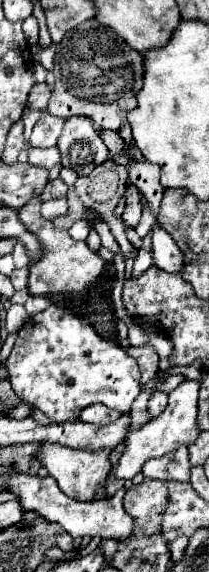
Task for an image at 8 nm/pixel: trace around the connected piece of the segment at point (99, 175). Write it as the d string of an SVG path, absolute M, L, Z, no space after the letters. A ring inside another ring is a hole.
M107 159L87 177L79 177L75 191L83 199L85 205L97 209L103 219L113 219L113 211L125 191L127 171L123 165Z

